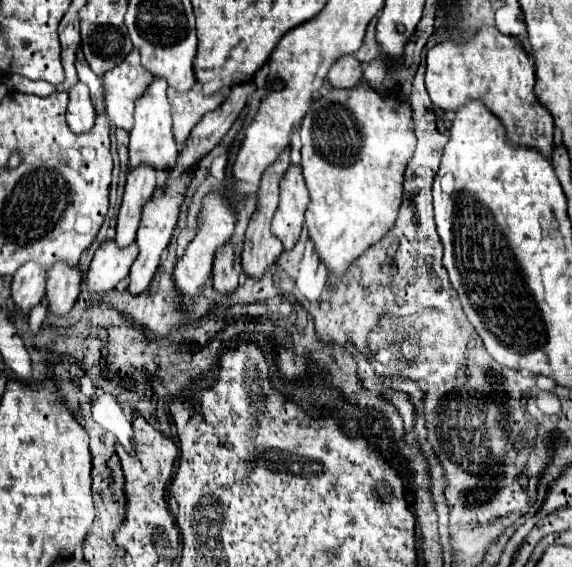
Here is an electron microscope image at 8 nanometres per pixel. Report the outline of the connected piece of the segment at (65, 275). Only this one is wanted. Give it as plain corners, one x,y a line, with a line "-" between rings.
55,263
47,271
47,307
57,315
69,313
75,299
79,297
79,285
79,267
65,267
65,263

